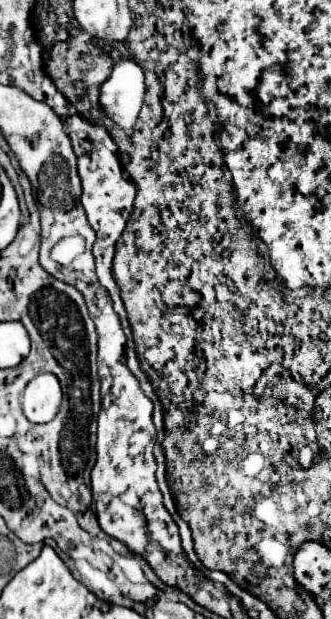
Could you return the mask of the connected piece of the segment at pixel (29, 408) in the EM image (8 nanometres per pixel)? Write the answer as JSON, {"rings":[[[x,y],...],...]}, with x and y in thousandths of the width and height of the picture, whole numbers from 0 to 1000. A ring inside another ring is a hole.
{"rings":[[[157,603],[103,609],[66,638],[66,664],[97,683],[145,683],[169,674],[187,648],[187,628]]]}

